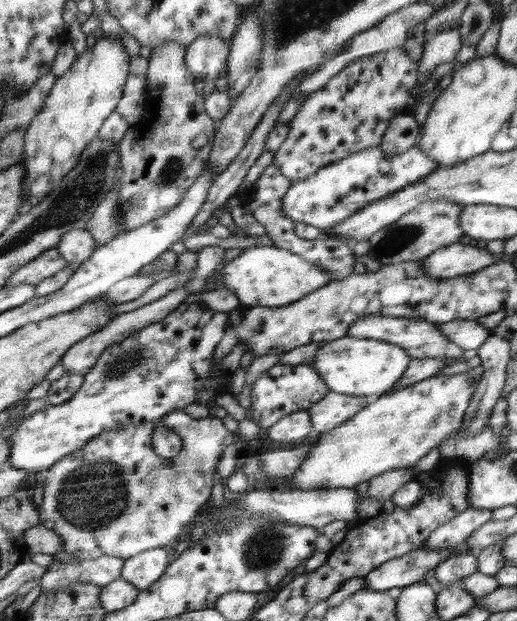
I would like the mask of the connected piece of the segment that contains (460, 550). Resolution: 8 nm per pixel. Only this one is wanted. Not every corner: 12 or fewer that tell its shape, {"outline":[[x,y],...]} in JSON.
{"outline":[[422,546],[367,575],[366,589],[389,591],[425,582],[454,549]]}

